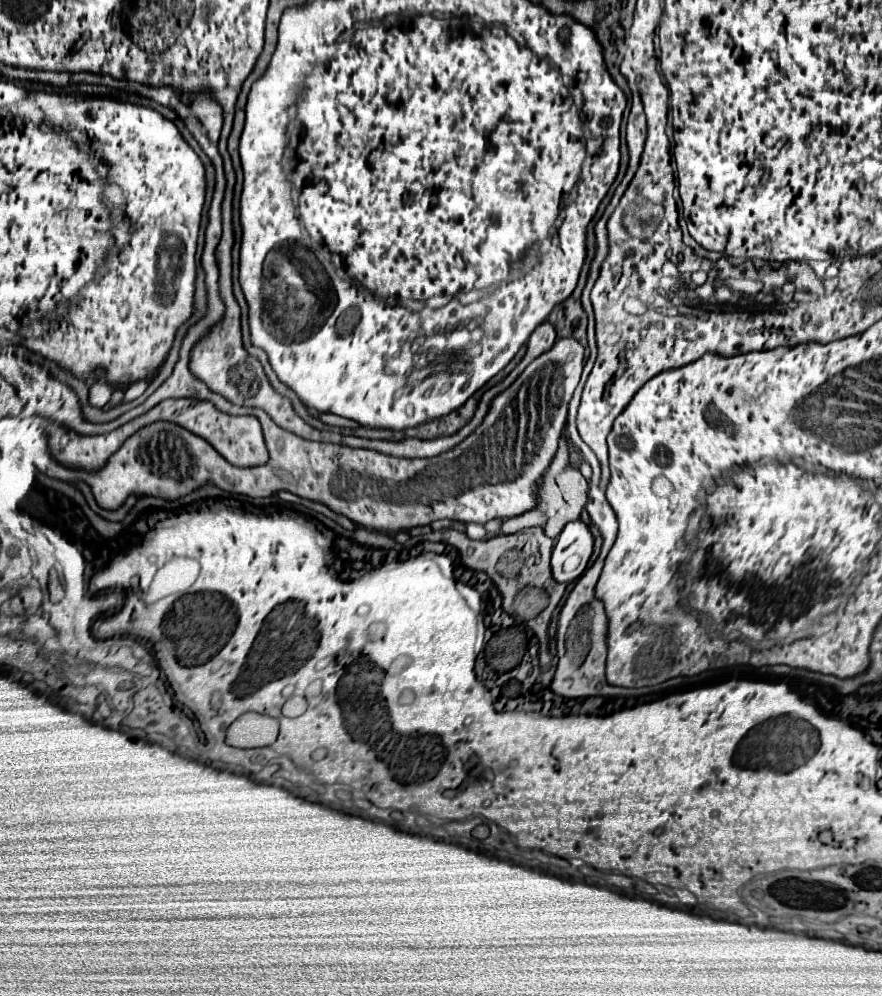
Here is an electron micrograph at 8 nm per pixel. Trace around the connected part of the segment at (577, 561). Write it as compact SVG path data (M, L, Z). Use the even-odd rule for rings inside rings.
M570 522L552 550L552 576L556 582L574 582L586 570L594 538L584 522Z

